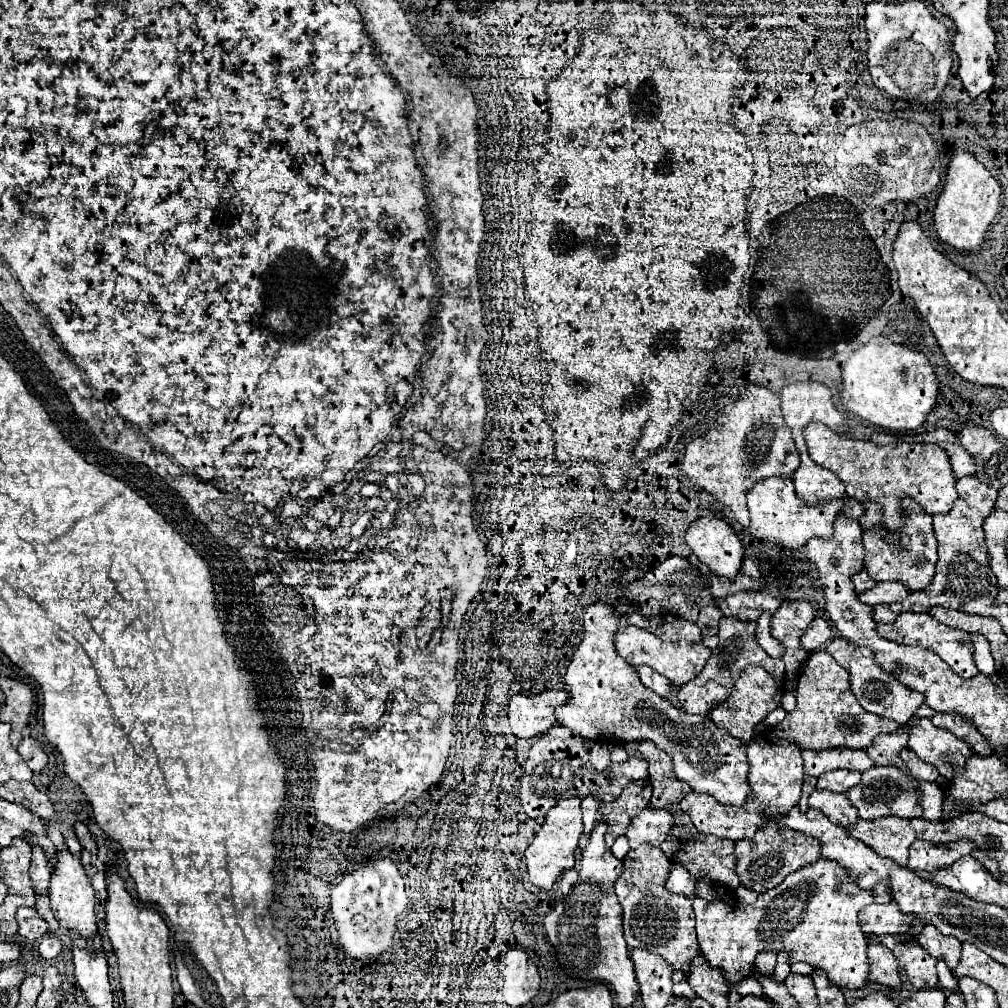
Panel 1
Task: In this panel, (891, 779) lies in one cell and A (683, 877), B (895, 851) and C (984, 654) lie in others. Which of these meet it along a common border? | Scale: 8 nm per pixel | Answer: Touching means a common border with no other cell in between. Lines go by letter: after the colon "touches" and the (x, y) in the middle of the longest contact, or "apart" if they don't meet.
A: apart
B: touches (884, 816)
C: apart

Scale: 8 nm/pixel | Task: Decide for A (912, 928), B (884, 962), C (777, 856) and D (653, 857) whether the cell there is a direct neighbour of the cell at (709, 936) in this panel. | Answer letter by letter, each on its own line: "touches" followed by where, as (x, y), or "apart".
A: touches (861, 909)
B: touches (867, 959)
C: touches (788, 874)
D: touches (695, 924)

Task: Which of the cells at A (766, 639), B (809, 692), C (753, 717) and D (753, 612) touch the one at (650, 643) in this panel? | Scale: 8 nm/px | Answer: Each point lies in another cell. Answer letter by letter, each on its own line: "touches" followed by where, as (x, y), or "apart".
A: apart
B: apart
C: apart
D: apart

